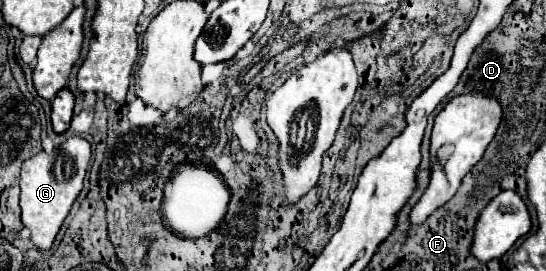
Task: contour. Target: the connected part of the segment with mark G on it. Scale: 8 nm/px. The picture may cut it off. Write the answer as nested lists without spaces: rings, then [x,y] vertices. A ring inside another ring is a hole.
[[[70,137],[54,153],[38,153],[22,163],[22,179],[20,179],[20,207],[22,207],[22,223],[30,229],[32,243],[46,251],[52,247],[66,215],[72,209],[78,193],[82,191],[86,169],[92,157],[92,147],[84,137]]]

